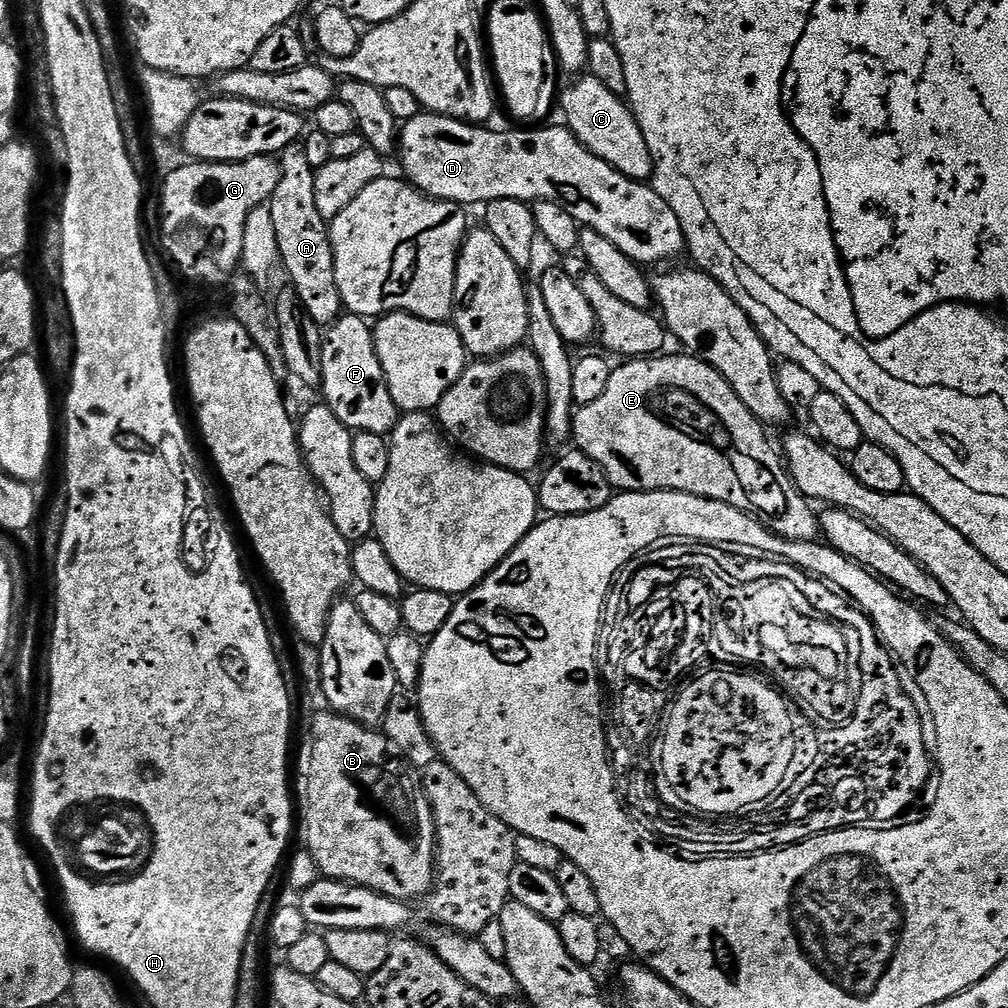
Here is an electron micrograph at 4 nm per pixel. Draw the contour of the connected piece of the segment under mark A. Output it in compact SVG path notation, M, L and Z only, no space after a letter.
M294 143L279 153L280 181L274 190L270 207L274 234L280 251L278 260L292 279L291 287L299 296L305 311L319 326L331 326L345 311L336 281L336 259L332 249L332 233L329 221L318 214L318 202L314 202L314 178L316 173L306 162L306 154L299 143Z

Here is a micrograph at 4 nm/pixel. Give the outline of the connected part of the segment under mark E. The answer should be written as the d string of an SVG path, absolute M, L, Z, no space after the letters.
M657 354L651 358L632 358L619 368L613 367L610 374L610 382L606 382L606 391L602 393L602 398L594 402L577 407L572 417L572 440L575 447L581 452L585 452L602 470L608 475L608 480L613 489L626 492L685 492L701 496L707 500L717 500L723 504L729 504L738 509L739 512L746 512L754 520L759 520L765 528L771 528L777 536L784 540L803 540L812 542L821 535L820 518L817 509L810 503L807 496L803 496L792 483L792 477L785 465L782 463L782 456L779 451L772 449L772 444L768 441L765 425L757 420L750 410L734 394L734 390L726 382L726 378L720 371L707 364L695 354L683 354L684 356L668 356L669 354Z

